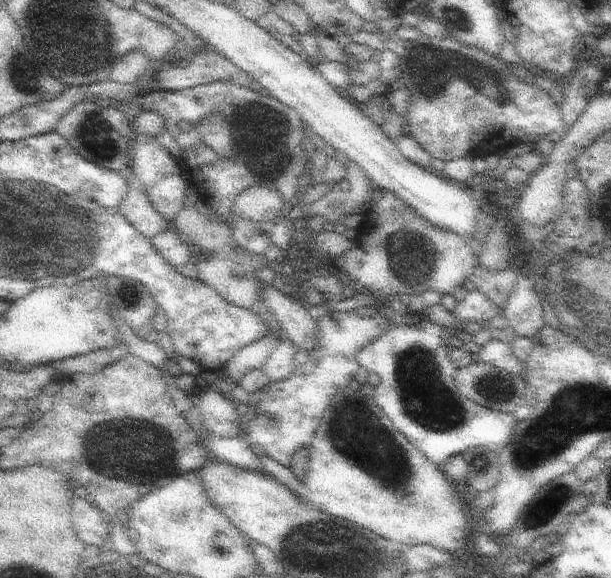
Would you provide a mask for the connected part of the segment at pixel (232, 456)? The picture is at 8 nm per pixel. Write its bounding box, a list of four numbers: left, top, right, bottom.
[198,434,263,473]

